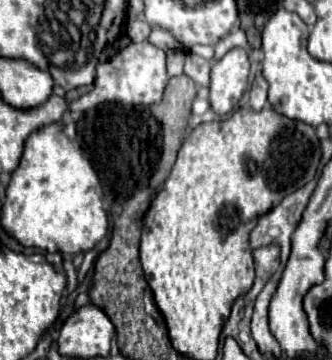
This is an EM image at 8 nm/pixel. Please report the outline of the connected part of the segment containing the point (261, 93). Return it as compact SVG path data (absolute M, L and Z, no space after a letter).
M259 73L251 85L249 91L249 103L253 111L261 111L267 105L267 81L263 79L263 75Z

